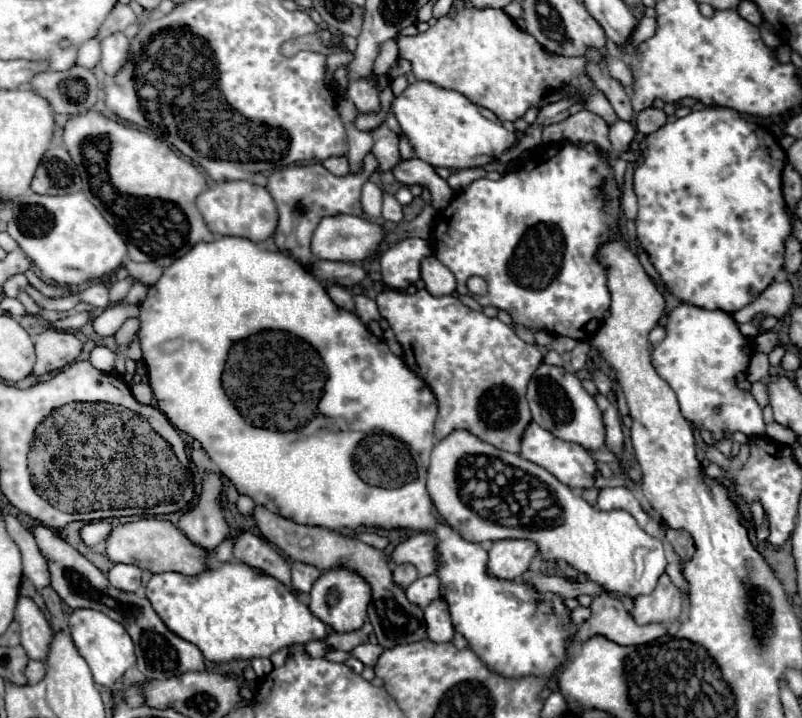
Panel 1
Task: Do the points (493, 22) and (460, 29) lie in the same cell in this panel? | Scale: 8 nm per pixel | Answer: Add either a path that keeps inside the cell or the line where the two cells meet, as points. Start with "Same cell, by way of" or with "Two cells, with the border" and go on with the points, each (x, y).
Same cell, by way of (475, 36)

